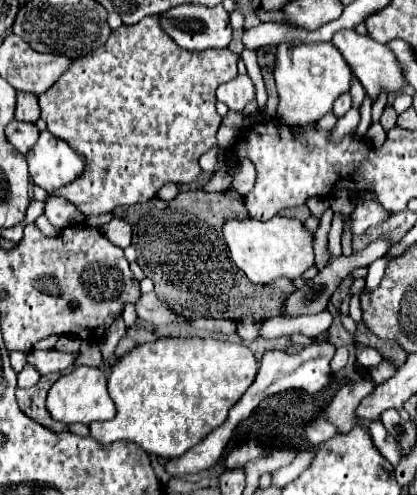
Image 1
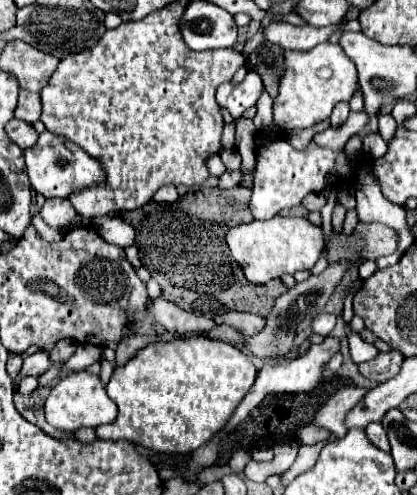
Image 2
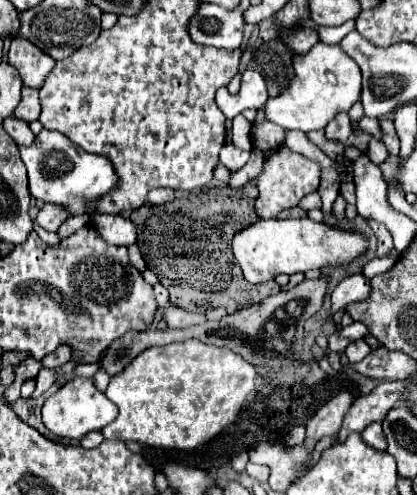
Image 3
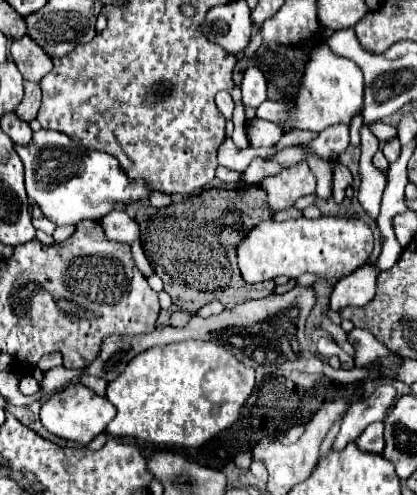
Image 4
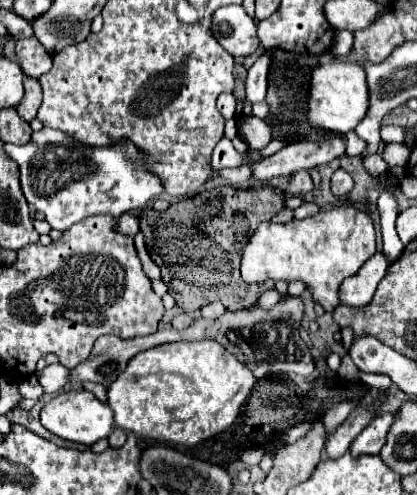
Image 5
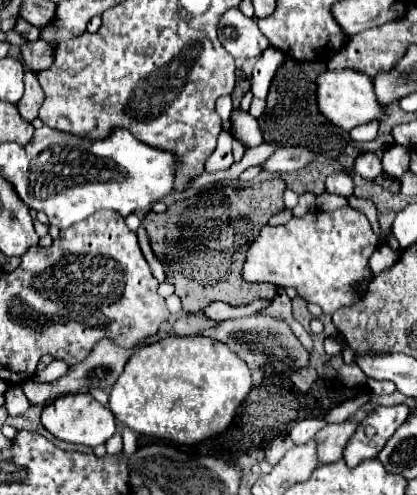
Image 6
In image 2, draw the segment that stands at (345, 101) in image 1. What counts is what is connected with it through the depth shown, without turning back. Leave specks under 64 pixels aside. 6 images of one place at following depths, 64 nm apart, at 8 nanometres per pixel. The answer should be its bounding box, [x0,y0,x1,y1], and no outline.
[330,104,350,128]

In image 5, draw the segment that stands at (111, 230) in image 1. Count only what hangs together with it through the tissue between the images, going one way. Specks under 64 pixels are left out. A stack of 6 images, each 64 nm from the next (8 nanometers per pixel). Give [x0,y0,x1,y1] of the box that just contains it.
[116,214,140,236]

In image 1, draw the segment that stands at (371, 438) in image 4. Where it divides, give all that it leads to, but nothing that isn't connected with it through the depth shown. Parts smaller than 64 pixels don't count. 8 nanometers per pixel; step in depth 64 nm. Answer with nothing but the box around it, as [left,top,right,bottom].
[368,420,400,466]

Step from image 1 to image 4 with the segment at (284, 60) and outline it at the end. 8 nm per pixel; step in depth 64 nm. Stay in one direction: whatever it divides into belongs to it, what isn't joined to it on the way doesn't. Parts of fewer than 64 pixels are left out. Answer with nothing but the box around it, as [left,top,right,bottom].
[256,44,364,132]

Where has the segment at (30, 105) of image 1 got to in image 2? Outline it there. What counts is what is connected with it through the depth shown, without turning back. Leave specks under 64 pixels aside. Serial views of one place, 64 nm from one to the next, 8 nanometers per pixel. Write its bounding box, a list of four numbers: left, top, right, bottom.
[14,90,40,122]

